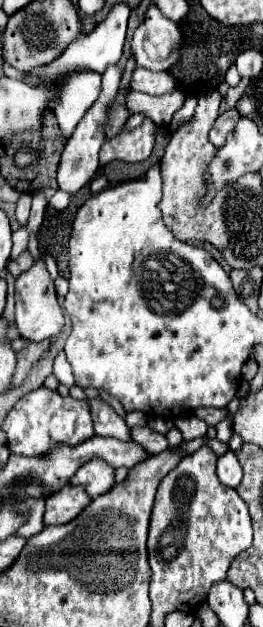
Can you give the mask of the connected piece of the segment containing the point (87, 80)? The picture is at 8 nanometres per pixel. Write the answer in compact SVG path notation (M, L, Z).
M88 71L76 73L62 83L60 105L54 111L62 137L72 135L84 111L100 97L100 93L102 93L102 77L96 73L88 73Z

